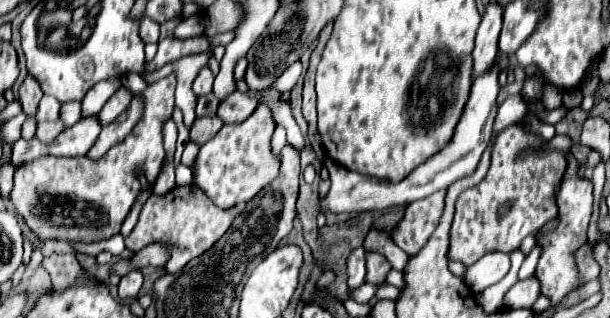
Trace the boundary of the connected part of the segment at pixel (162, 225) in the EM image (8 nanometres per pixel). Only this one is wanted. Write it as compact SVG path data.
M175 186L165 196L151 194L139 212L139 222L125 238L127 250L139 252L151 242L173 242L173 258L169 260L169 272L181 270L189 260L209 250L231 226L239 208L217 208L209 196L197 186Z

